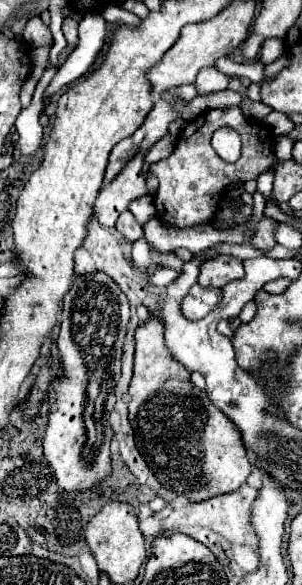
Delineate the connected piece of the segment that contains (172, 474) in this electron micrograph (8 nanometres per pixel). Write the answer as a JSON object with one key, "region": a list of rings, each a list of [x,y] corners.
{"region":[[[151,313],[149,319],[137,327],[135,343],[135,367],[133,379],[129,383],[127,403],[129,423],[135,431],[137,449],[145,457],[159,483],[179,495],[187,495],[189,501],[203,501],[239,489],[251,473],[251,463],[241,443],[241,433],[239,429],[235,429],[227,415],[223,415],[219,409],[215,409],[215,405],[209,403],[207,393],[191,383],[191,373],[183,365],[179,365],[179,361],[175,361],[171,353],[167,353],[161,317]]]}

